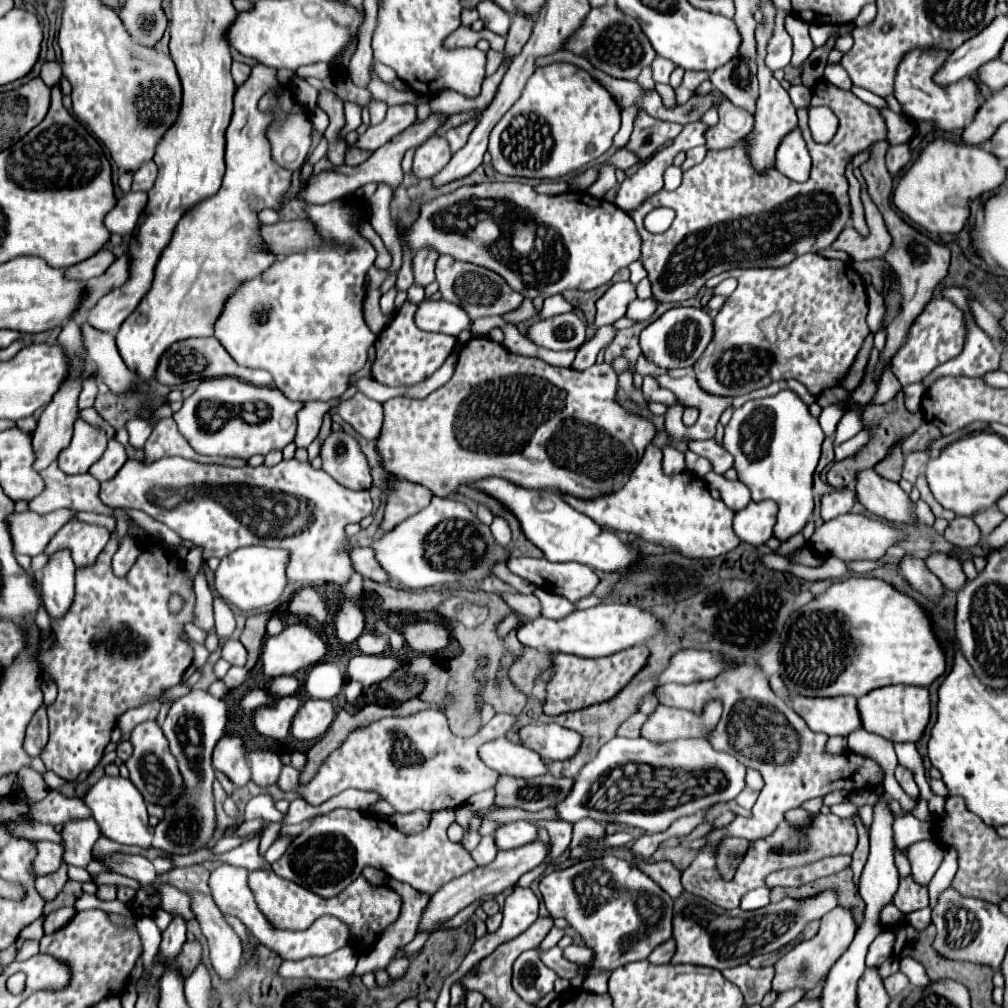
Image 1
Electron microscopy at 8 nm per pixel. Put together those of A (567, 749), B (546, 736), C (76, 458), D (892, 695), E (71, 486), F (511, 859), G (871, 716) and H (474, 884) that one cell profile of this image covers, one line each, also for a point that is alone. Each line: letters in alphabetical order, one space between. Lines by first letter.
A B
C
D G
E
F H

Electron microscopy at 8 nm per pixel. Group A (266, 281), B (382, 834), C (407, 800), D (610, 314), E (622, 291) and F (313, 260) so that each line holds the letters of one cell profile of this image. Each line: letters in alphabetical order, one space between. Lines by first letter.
A F
B
C
D E

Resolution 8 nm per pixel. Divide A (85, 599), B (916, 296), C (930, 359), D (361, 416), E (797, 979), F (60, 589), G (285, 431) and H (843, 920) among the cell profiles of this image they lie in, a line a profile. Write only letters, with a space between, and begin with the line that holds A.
A
B
C
D
E H
F
G

